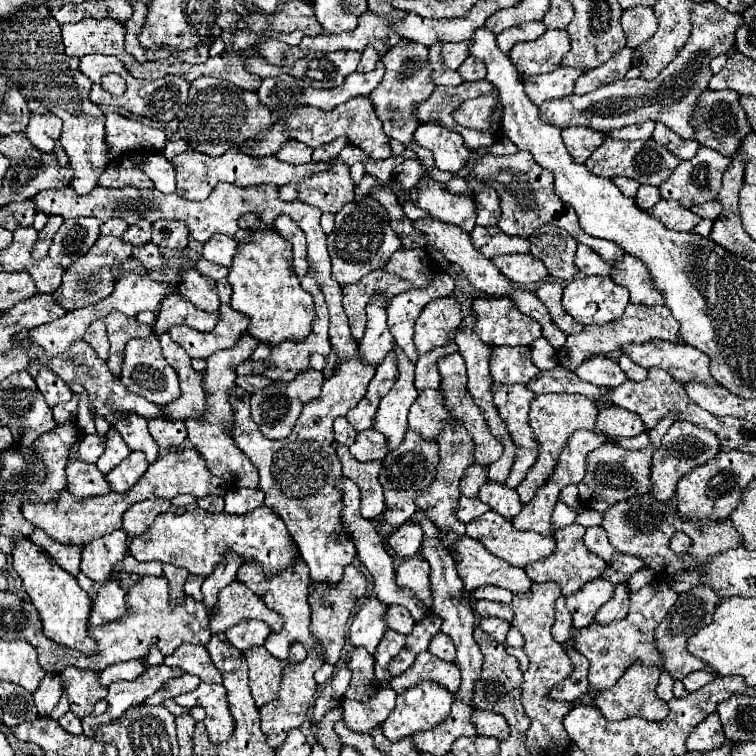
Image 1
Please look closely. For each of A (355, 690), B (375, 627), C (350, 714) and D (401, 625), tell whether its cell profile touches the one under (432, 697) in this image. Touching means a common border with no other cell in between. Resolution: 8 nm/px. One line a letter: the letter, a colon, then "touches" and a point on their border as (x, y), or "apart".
A: apart
B: apart
C: touches (391, 711)
D: apart

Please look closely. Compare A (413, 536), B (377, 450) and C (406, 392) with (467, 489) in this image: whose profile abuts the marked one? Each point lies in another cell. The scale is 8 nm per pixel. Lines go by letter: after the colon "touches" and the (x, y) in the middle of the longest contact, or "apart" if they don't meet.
A: apart
B: apart
C: apart

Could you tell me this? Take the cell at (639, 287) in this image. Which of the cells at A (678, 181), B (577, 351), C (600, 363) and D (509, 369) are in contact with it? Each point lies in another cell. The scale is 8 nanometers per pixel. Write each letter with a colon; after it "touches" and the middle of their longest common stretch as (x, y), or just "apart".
A: apart
B: touches (645, 304)
C: apart
D: apart

